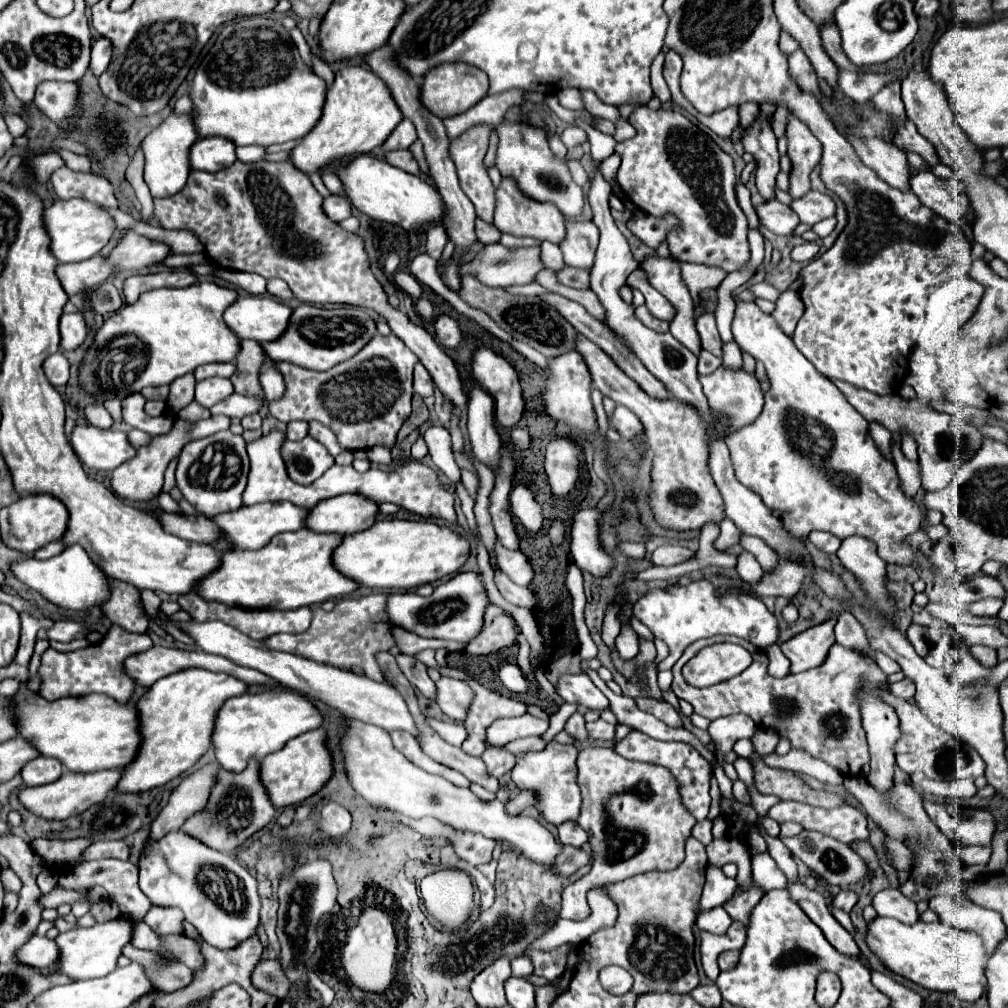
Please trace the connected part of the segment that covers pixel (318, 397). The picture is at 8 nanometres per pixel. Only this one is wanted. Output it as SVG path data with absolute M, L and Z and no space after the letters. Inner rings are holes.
M376 334L356 356L324 372L300 368L290 362L270 362L270 368L280 370L286 380L286 396L268 406L272 416L280 422L318 420L336 434L344 448L392 448L400 426L410 416L412 372L416 362L416 354L394 334Z

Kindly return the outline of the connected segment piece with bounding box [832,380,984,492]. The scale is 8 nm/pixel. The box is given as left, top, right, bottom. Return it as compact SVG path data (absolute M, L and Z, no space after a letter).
M832 380L836 388L846 396L846 400L868 420L876 420L884 424L890 432L902 432L908 430L914 434L918 442L918 464L922 466L922 488L926 492L930 490L940 490L952 482L954 472L960 468L960 464L972 460L974 452L978 452L984 436L980 430L972 424L970 418L964 414L952 416L944 412L936 412L928 406L918 404L916 400L904 400L900 396L876 396L868 390L860 390L844 380Z

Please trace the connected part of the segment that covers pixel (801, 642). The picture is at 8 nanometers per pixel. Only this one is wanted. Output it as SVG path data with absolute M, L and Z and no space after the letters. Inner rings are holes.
M836 616L828 618L822 624L812 626L808 630L796 634L788 642L780 644L784 656L790 660L790 672L792 674L816 668L824 662L828 650L836 642L834 632L832 632L834 624L836 624Z

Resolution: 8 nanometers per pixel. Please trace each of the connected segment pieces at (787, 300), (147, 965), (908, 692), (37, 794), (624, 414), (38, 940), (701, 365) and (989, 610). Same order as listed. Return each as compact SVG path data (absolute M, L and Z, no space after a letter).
M786 290L780 294L780 298L776 300L776 308L772 312L772 316L776 316L776 322L780 324L780 328L792 336L798 320L804 314L804 304L798 296L798 292Z
M128 944L122 949L122 955L141 964L152 984L156 984L156 988L164 992L174 992L192 980L192 972L188 966L176 960L162 958L155 952L139 950Z
M904 678L904 680L896 682L896 684L890 684L890 690L892 690L896 696L904 698L904 700L914 698L914 684L912 684L912 680L908 680L908 678Z
M100 770L100 772L90 772L90 774L64 772L56 782L36 786L36 788L22 788L18 794L18 800L26 810L30 810L32 814L44 820L66 820L102 802L114 790L118 780L120 780L120 770Z
M618 406L616 410L614 410L614 416L612 416L612 424L616 426L616 430L620 432L620 436L622 438L626 438L626 440L634 440L634 438L638 438L638 436L644 436L644 426L640 424L640 420L638 420L638 416L634 416L628 408L624 408L624 406Z
M32 936L24 946L16 950L16 958L22 964L28 964L30 968L48 968L58 958L58 948L54 940L48 940L46 936Z
M706 350L700 352L700 356L698 356L698 372L704 374L704 376L712 374L720 364L722 364L722 360L720 360L718 356L712 356L712 354L706 352Z
M982 598L982 600L978 600L978 602L968 606L968 610L974 616L996 616L1000 608L1002 608L1002 600L1000 598Z

